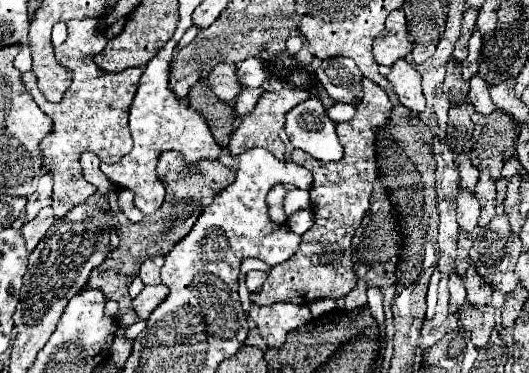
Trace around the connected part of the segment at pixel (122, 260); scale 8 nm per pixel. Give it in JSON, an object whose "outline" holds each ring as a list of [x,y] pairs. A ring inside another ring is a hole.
{"outline":[[[164,152],[158,160],[158,178],[166,184],[166,198],[164,204],[156,210],[156,214],[144,216],[140,222],[128,222],[126,218],[120,218],[120,224],[116,226],[120,244],[114,248],[104,262],[92,270],[86,288],[98,288],[102,290],[106,300],[118,302],[119,310],[116,314],[116,321],[122,326],[130,326],[140,320],[132,307],[132,298],[128,293],[130,282],[138,276],[138,270],[146,258],[152,258],[156,254],[168,254],[178,240],[182,240],[190,228],[194,226],[198,214],[202,212],[204,206],[208,206],[218,194],[220,188],[228,186],[235,176],[228,168],[224,168],[218,162],[212,160],[202,160],[198,164],[198,174],[190,172],[182,164],[182,156],[176,152]]]}

